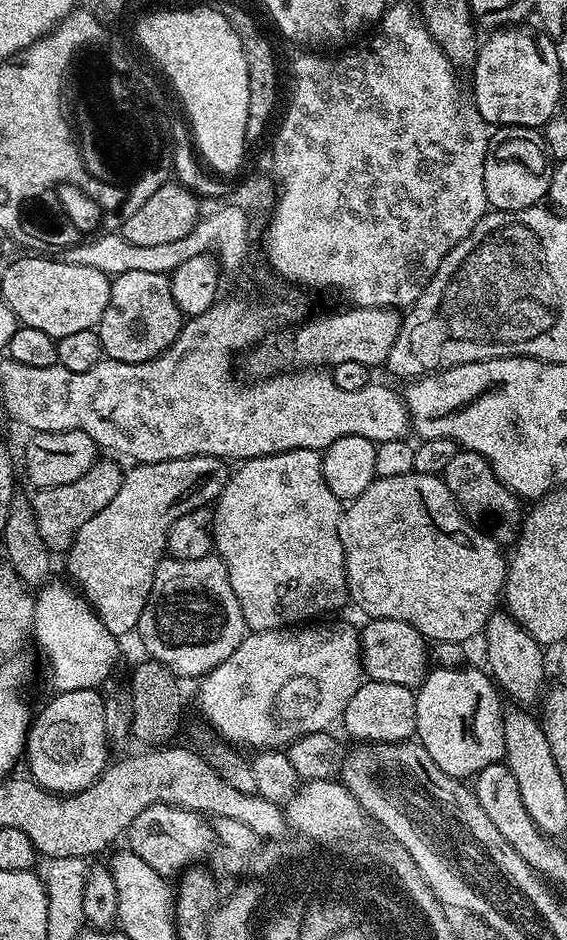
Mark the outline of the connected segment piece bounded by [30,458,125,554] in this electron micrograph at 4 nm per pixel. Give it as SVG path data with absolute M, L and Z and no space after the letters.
M97 459L96 463L77 478L75 482L66 482L66 486L42 488L31 497L30 503L34 510L34 518L38 522L38 530L42 530L42 538L49 550L56 554L67 553L72 546L72 540L98 514L98 510L106 510L114 494L118 494L118 486L122 486L125 469L119 468L112 460Z

